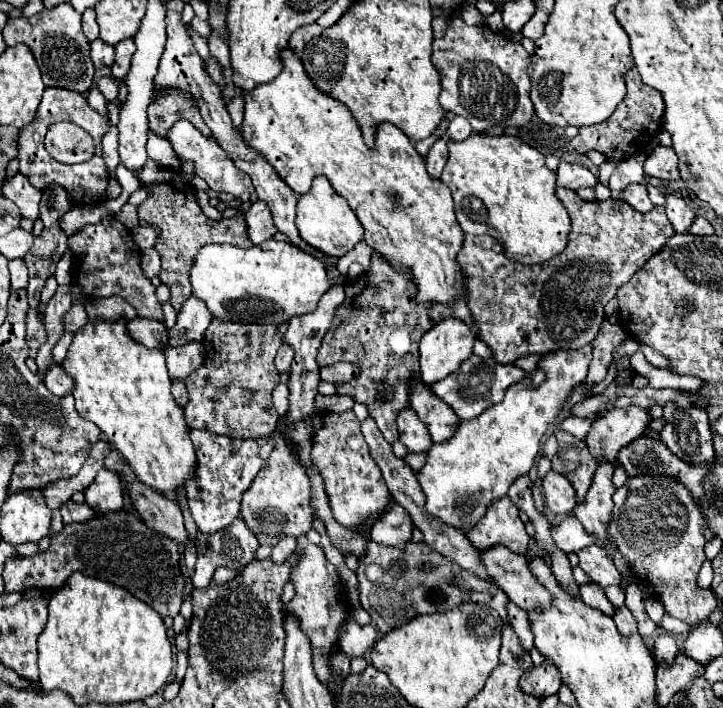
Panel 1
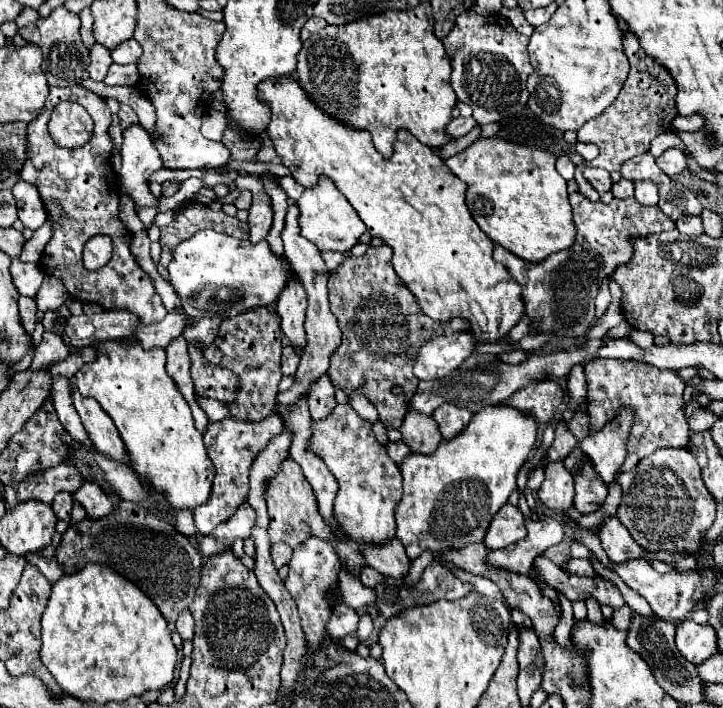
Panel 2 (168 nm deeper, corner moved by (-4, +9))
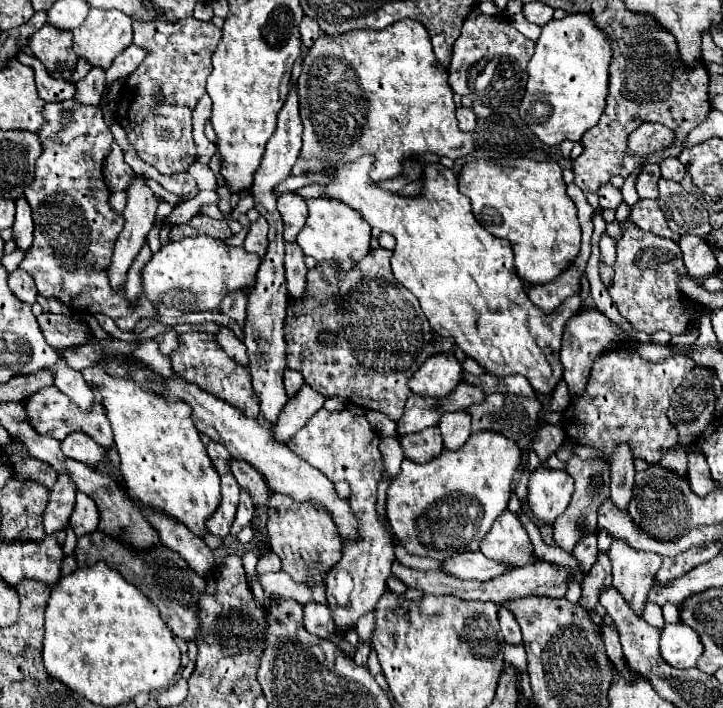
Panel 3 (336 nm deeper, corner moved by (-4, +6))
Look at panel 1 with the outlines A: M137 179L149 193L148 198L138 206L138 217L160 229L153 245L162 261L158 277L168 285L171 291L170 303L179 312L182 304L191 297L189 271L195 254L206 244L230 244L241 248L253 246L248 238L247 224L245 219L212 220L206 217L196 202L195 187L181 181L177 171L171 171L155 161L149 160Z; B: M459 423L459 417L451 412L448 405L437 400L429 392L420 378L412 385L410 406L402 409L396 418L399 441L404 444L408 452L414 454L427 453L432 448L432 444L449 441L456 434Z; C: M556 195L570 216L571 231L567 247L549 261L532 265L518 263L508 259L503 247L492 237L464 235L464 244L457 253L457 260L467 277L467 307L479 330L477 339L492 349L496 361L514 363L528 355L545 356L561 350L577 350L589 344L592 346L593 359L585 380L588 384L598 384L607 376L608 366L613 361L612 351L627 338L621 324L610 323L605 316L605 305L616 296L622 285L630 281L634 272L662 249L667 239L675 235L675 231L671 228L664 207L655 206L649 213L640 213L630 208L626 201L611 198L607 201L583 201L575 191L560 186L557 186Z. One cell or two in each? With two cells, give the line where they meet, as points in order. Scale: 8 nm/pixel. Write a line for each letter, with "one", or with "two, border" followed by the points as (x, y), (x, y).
A: one
B: two, border (410, 405), (417, 417), (427, 428), (433, 443)
C: two, border (604, 315), (600, 328), (589, 344)

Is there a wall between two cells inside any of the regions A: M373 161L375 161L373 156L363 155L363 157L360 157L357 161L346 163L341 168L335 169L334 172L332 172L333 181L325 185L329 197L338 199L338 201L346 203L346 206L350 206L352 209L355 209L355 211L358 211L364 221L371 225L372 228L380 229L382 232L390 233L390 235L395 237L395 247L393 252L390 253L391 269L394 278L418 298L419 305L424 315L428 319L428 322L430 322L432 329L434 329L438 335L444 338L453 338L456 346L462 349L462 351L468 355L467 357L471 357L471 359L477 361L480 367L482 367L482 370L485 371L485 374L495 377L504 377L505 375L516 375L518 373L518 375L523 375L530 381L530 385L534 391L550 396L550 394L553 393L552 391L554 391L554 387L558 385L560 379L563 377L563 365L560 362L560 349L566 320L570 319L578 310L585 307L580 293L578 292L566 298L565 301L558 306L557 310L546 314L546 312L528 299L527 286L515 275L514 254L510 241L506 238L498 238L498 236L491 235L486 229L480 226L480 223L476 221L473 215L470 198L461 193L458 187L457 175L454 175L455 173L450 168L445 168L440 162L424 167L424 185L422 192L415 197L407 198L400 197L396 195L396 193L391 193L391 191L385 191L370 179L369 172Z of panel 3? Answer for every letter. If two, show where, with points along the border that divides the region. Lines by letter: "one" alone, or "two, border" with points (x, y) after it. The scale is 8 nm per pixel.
A: one

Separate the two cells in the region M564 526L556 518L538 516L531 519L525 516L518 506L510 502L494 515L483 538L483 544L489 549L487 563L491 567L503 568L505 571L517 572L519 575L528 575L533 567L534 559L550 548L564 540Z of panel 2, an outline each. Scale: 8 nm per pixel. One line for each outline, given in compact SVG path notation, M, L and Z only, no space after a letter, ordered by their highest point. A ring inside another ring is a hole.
M508 502L490 521L483 544L489 550L499 550L518 543L526 536L527 529L522 510Z
M540 515L535 519L525 516L524 520L527 536L504 549L489 550L487 563L491 567L528 575L537 556L564 540L564 526L556 518Z

